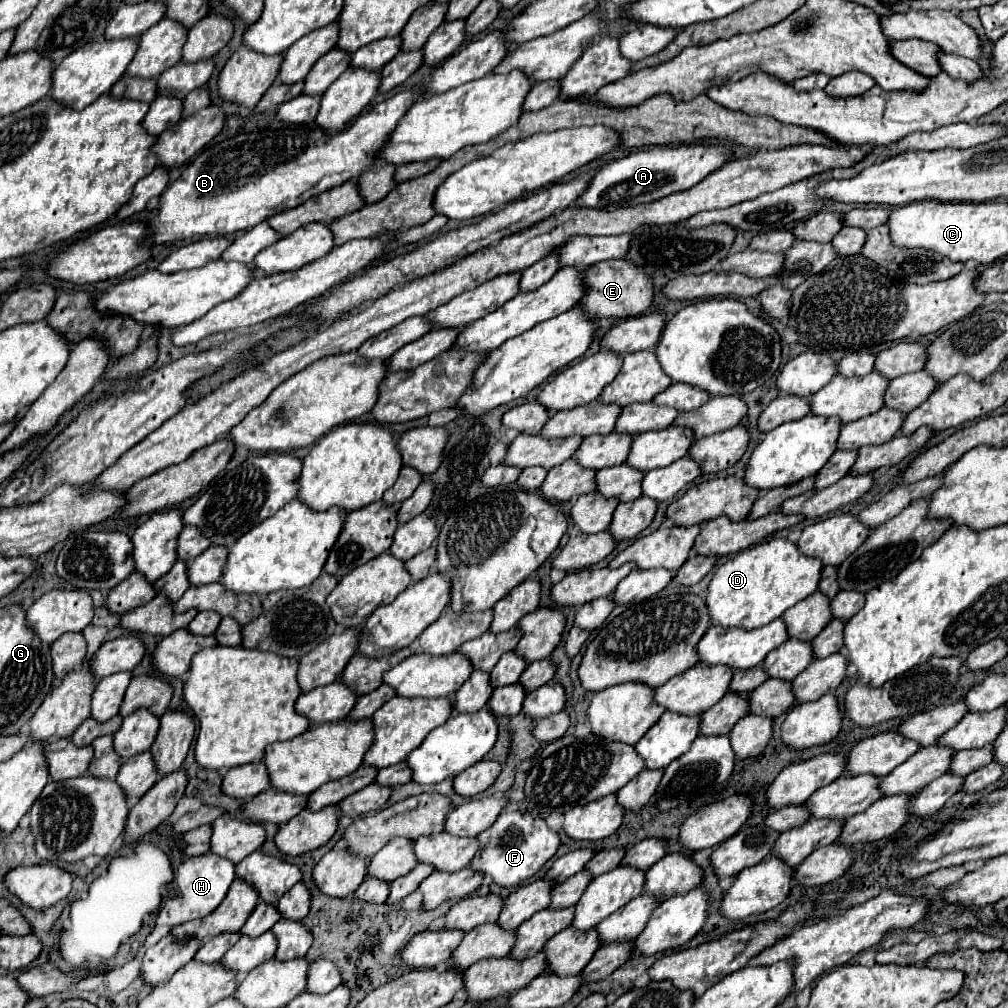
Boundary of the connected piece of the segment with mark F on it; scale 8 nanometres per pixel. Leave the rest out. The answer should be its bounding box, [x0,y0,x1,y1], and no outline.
[470,810,560,886]

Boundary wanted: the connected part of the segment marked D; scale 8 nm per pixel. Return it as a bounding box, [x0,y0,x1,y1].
[708,538,822,630]

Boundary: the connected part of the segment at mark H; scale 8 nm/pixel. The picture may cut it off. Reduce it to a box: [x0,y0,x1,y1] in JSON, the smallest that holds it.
[158,854,236,926]

